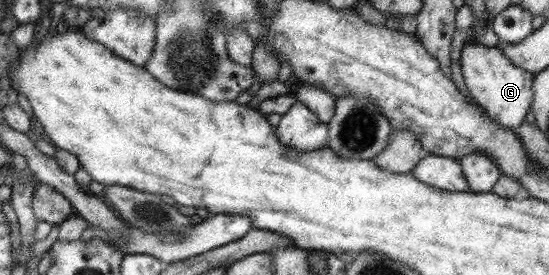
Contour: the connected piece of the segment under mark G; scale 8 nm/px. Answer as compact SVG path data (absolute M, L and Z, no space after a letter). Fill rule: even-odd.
M471 38L467 39L461 49L459 64L464 84L476 104L485 111L488 118L515 131L524 122L533 100L533 75L521 67L515 67L497 45L487 47Z

